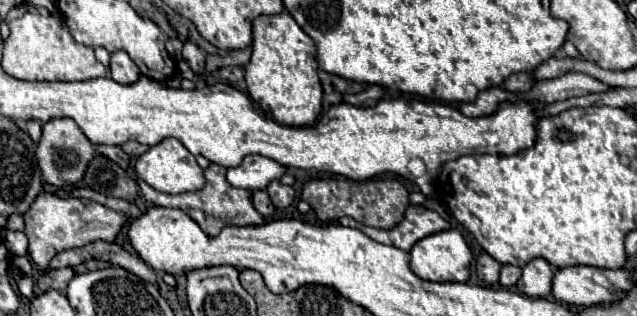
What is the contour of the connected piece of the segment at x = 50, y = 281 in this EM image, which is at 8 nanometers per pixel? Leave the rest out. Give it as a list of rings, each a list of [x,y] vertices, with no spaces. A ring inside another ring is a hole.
[[[78,265],[78,267],[64,267],[64,269],[52,269],[52,271],[46,271],[42,273],[42,277],[38,279],[38,287],[42,291],[48,291],[48,289],[56,289],[60,293],[66,293],[66,287],[68,287],[68,281],[74,277],[74,275],[80,275],[88,271],[86,265]]]

